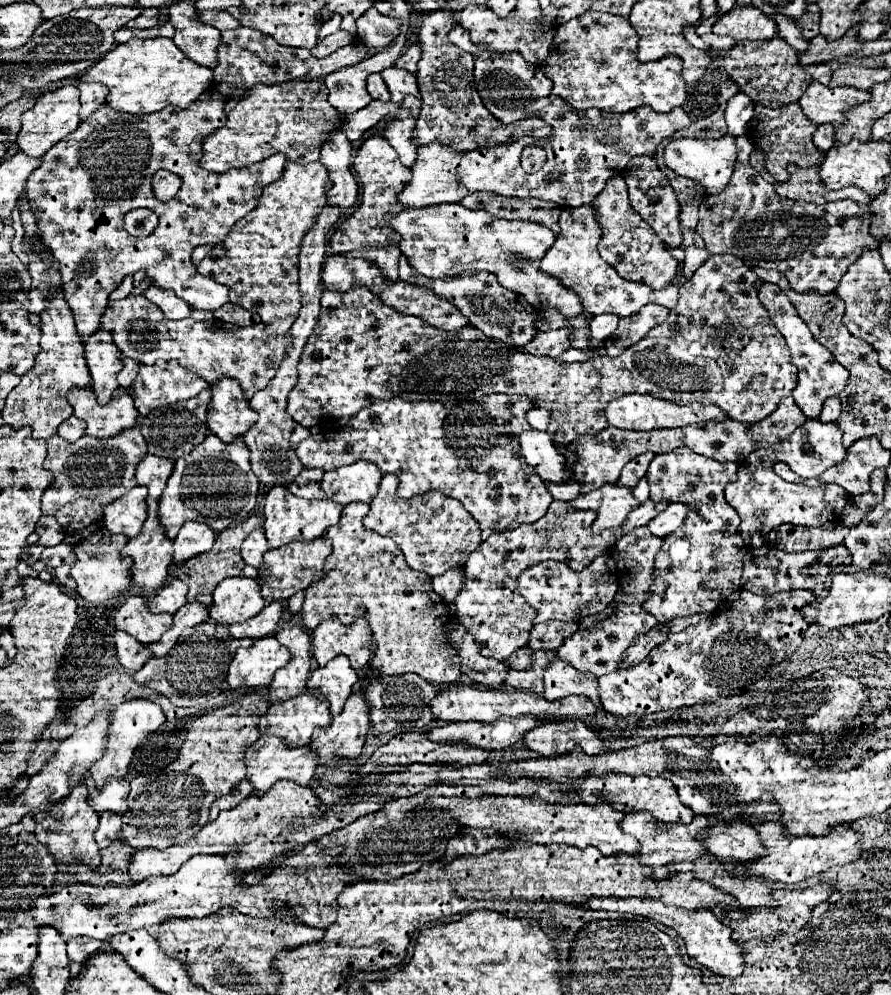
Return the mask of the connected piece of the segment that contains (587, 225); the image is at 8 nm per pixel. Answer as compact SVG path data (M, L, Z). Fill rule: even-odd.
M581 205L577 209L565 207L559 217L559 227L561 227L561 235L547 251L547 255L541 259L539 269L559 279L563 287L577 293L583 303L583 313L593 317L601 313L629 317L649 303L663 305L667 309L673 309L677 305L677 291L679 291L677 285L667 285L665 289L655 291L647 285L625 281L617 275L617 271L609 263L601 259L601 255L597 253L597 245L601 239L601 225L597 223L597 213L593 211L593 205Z

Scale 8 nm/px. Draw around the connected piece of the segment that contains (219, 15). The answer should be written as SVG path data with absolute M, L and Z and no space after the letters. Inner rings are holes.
M197 11L197 17L199 21L205 21L207 25L213 25L217 27L219 31L225 31L225 29L237 29L237 21L227 13L227 11Z

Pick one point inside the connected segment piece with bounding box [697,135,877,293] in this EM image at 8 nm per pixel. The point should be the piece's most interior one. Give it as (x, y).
(812, 245)

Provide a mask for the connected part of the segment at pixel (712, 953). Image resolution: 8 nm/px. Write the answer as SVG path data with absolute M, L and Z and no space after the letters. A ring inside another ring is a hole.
M653 901L653 921L663 923L677 931L677 935L687 945L687 955L695 959L701 967L707 967L715 975L723 975L735 979L743 973L743 947L731 939L731 927L723 925L713 913L709 911L683 911L661 905L661 901Z

